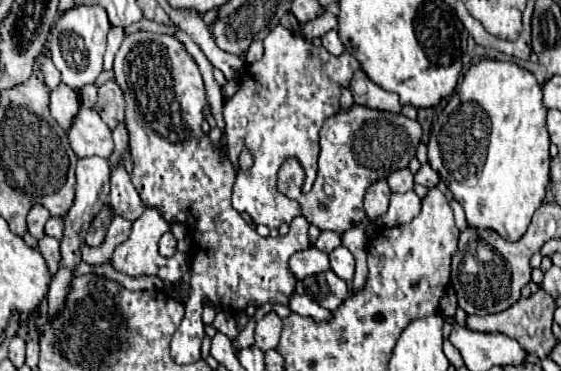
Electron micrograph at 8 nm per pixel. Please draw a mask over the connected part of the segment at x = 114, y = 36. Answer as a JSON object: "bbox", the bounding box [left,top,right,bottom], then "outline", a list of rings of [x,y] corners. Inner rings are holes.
{"bbox":[104,25,126,69],"outline":[[[116,25],[110,27],[110,31],[108,31],[108,49],[106,49],[106,55],[104,55],[104,69],[112,69],[114,55],[118,51],[120,43],[124,41],[124,37],[126,37],[124,27],[116,27]]]}

